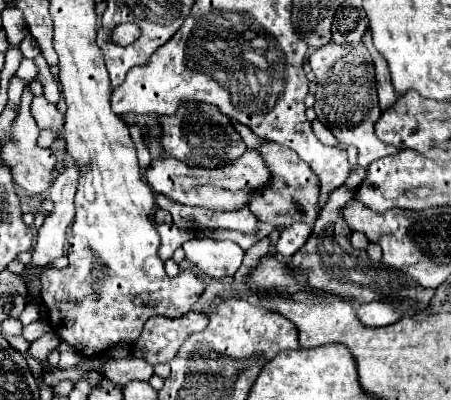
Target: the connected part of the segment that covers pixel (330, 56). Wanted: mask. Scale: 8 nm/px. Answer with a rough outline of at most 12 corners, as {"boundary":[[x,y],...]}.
{"boundary":[[364,43],[310,55],[314,111],[366,169],[398,153],[374,133],[374,61]]}

